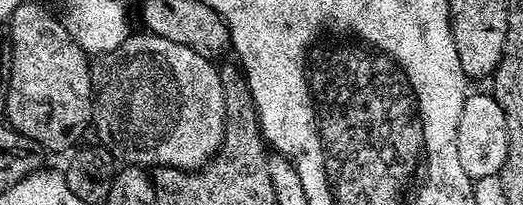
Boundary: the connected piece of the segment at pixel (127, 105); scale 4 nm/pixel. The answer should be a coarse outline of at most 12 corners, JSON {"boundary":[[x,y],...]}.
{"boundary":[[129,34],[94,87],[113,160],[207,167],[226,79],[209,56]]}

